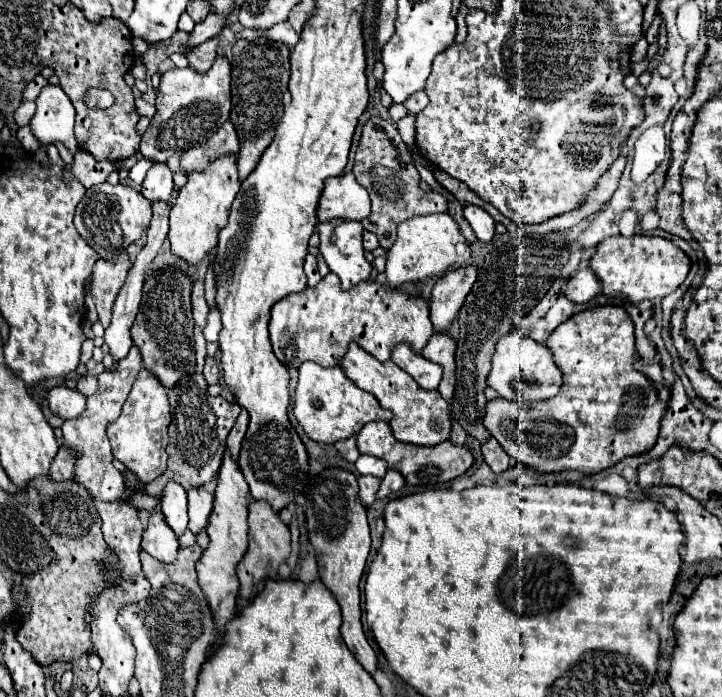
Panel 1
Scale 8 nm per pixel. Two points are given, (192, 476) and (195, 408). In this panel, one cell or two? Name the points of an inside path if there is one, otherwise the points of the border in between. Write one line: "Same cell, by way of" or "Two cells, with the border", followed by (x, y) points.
Same cell, by way of (182, 468)

